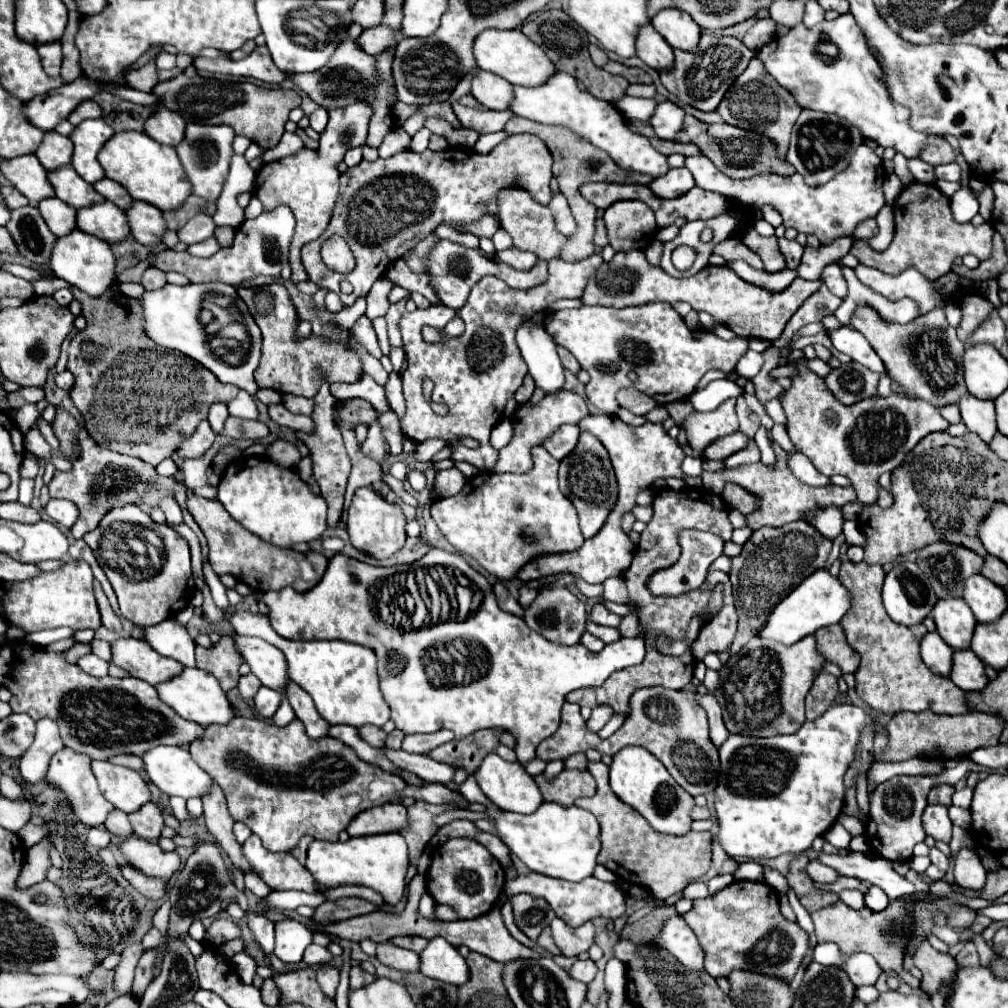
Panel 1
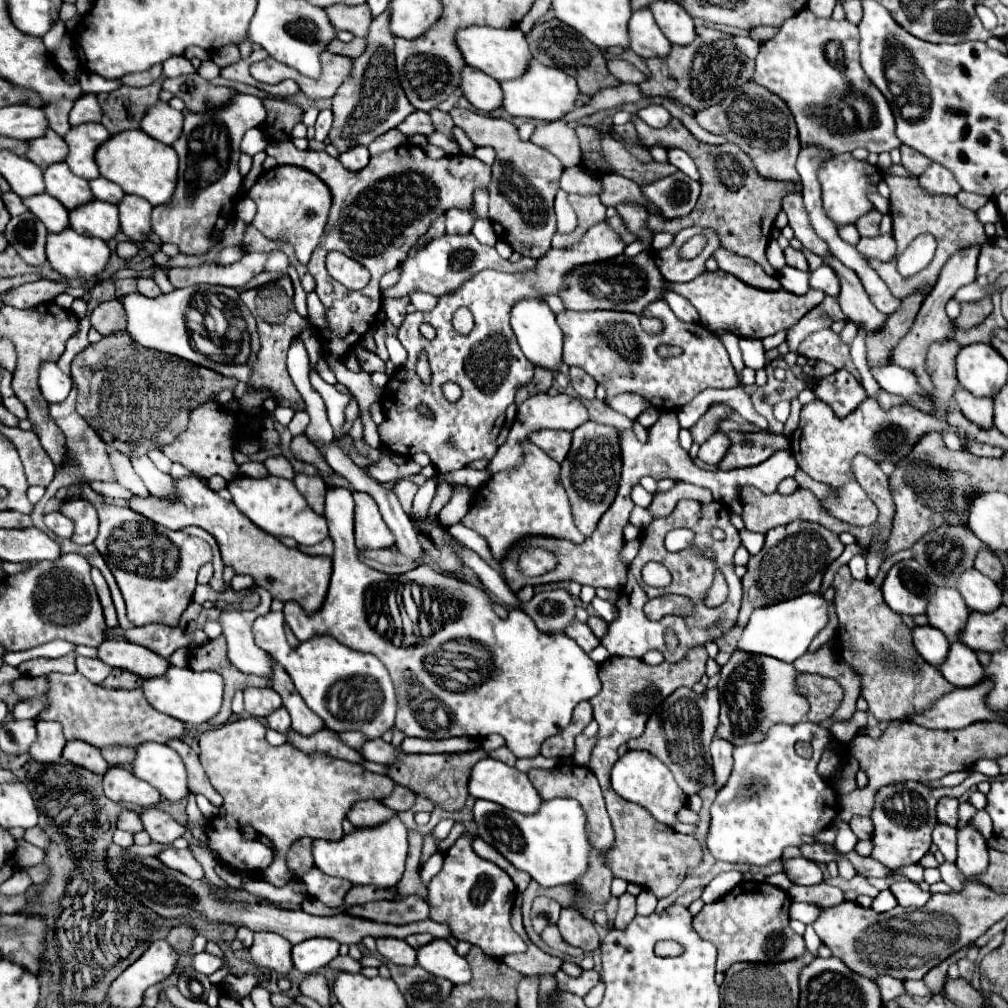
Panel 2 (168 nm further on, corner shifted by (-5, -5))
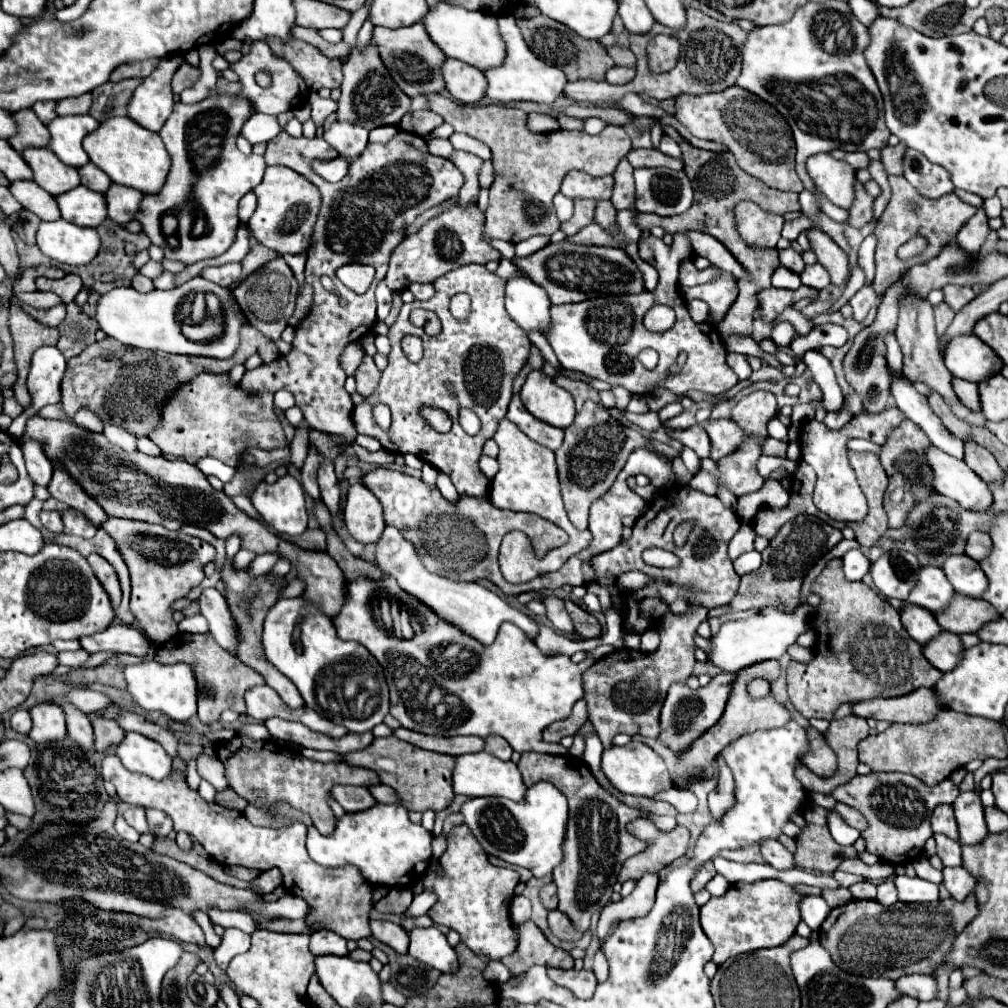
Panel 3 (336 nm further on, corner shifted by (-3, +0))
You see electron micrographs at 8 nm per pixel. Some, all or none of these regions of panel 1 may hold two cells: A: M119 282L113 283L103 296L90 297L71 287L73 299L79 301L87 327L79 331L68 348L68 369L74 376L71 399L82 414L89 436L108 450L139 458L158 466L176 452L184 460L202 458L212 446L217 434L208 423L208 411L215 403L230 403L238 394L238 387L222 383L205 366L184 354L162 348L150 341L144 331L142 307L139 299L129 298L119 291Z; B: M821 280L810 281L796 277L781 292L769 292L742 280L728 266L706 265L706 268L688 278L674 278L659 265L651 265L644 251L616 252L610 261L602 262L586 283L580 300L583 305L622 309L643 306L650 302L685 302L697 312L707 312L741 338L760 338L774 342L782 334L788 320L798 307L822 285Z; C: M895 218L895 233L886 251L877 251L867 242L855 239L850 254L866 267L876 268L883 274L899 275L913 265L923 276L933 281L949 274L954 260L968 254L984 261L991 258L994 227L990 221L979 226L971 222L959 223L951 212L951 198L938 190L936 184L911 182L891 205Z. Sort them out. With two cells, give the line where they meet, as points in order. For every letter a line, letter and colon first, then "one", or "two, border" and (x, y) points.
A: two, border (206, 419), (202, 419), (197, 424), (192, 433), (177, 446), (176, 451)
B: one
C: one

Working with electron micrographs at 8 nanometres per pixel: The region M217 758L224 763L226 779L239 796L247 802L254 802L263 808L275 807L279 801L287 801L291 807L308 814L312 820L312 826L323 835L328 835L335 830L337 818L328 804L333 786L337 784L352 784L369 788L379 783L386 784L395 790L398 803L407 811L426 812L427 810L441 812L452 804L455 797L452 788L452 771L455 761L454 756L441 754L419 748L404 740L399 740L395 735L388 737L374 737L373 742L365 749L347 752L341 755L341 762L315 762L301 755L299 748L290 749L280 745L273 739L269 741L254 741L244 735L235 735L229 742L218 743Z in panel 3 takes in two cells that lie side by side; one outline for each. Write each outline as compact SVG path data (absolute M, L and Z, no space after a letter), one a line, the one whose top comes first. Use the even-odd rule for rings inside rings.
M235 735L229 742L218 743L217 758L224 763L226 779L239 796L263 808L275 807L279 801L287 801L291 807L308 814L312 826L323 835L335 830L337 818L328 804L333 786L352 784L369 788L380 783L375 771L345 762L315 762L301 755L299 748L290 749L273 739L254 741L244 735Z
M395 735L374 737L373 742L365 749L341 755L341 761L350 766L360 766L375 771L380 778L380 783L395 790L398 803L402 804L407 811L441 812L452 804L455 797L452 788L455 757L419 748L399 740Z

